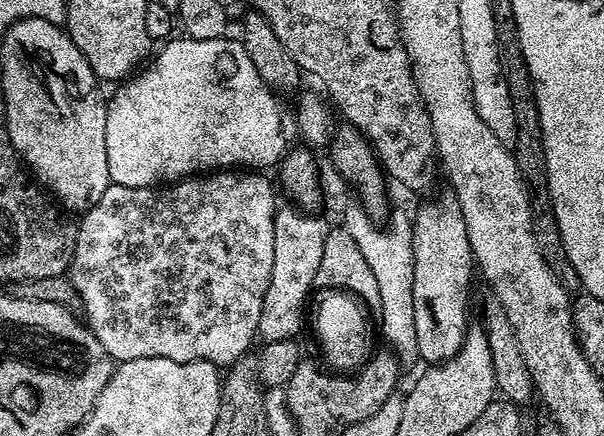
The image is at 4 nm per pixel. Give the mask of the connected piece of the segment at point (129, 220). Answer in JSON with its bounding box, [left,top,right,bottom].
[69,171,277,367]

